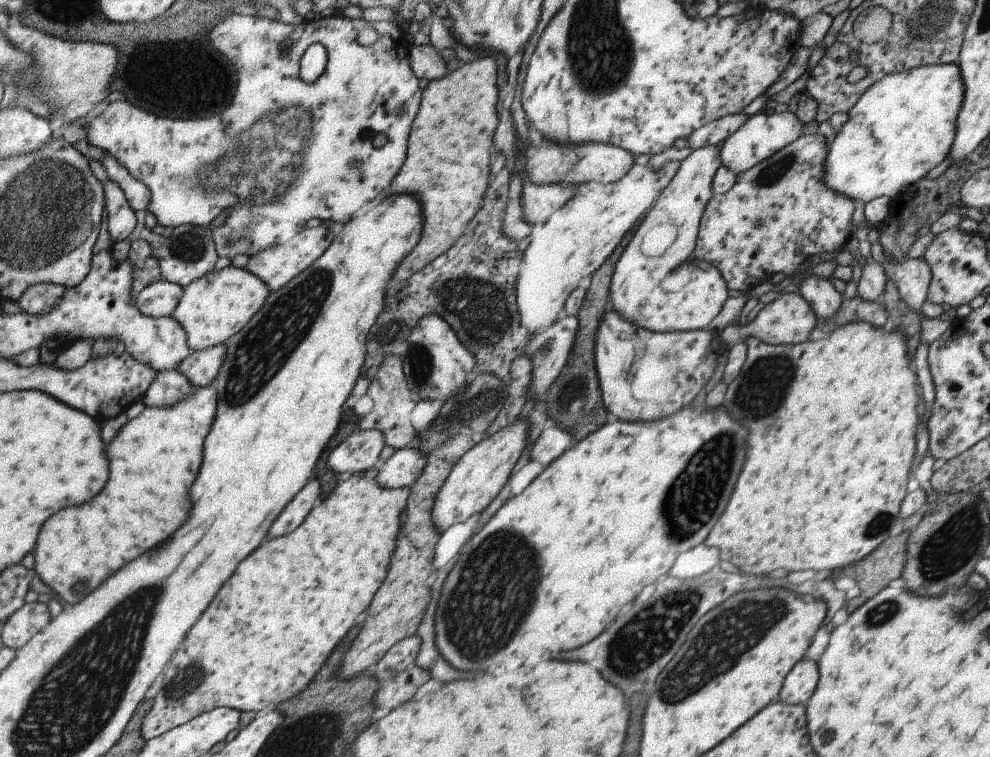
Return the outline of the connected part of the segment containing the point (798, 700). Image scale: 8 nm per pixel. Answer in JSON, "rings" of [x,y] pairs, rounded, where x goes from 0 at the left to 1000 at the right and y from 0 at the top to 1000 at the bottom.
{"rings":[[[808,872],[794,893],[785,925],[794,931],[810,931],[820,921],[827,898],[824,877]]]}

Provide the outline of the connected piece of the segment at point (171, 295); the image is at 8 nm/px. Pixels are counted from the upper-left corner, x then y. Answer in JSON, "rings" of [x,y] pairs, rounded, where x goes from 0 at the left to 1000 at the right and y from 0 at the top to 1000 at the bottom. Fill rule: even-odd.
{"rings":[[[160,365],[160,370],[149,375],[136,396],[138,410],[147,419],[173,419],[174,412],[178,408],[179,400],[185,388],[185,380],[180,375],[167,371]]]}

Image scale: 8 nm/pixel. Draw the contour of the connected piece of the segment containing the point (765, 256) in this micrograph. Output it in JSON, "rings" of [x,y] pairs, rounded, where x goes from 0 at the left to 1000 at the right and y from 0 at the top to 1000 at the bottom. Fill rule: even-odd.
{"rings":[[[830,177],[808,180],[775,211],[745,230],[741,246],[733,256],[721,255],[717,262],[706,297],[700,333],[703,342],[715,346],[727,359],[736,383],[758,386],[788,359],[794,366],[802,366],[801,374],[805,379],[808,379],[817,363],[840,371],[845,350],[842,341],[830,343],[814,357],[808,354],[808,350],[821,337],[829,336],[831,339],[833,333],[844,334],[853,329],[855,320],[863,312],[866,303],[861,297],[861,285],[865,277],[863,267],[832,244],[831,226],[835,196]]]}

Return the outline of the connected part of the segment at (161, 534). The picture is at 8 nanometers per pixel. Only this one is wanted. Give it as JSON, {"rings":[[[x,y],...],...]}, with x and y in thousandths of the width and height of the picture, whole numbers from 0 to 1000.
{"rings":[[[216,507],[198,511],[195,518],[176,535],[147,538],[143,546],[129,555],[117,579],[107,589],[107,605],[111,613],[111,631],[101,650],[89,666],[67,671],[46,687],[38,708],[34,737],[36,758],[53,774],[67,795],[77,798],[85,793],[101,769],[113,756],[141,734],[145,727],[166,716],[176,700],[190,684],[190,645],[198,634],[204,613],[206,581],[216,559],[220,518]]]}

